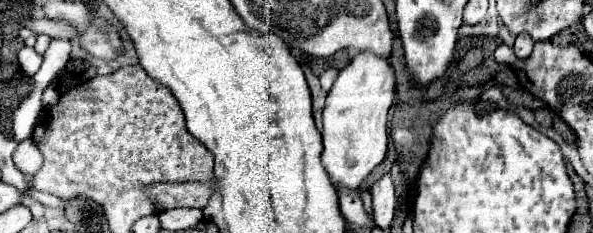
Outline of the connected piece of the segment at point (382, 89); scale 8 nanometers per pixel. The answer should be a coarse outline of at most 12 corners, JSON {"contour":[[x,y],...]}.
{"contour":[[359,52],[323,110],[323,166],[359,192],[387,152],[395,76]]}

